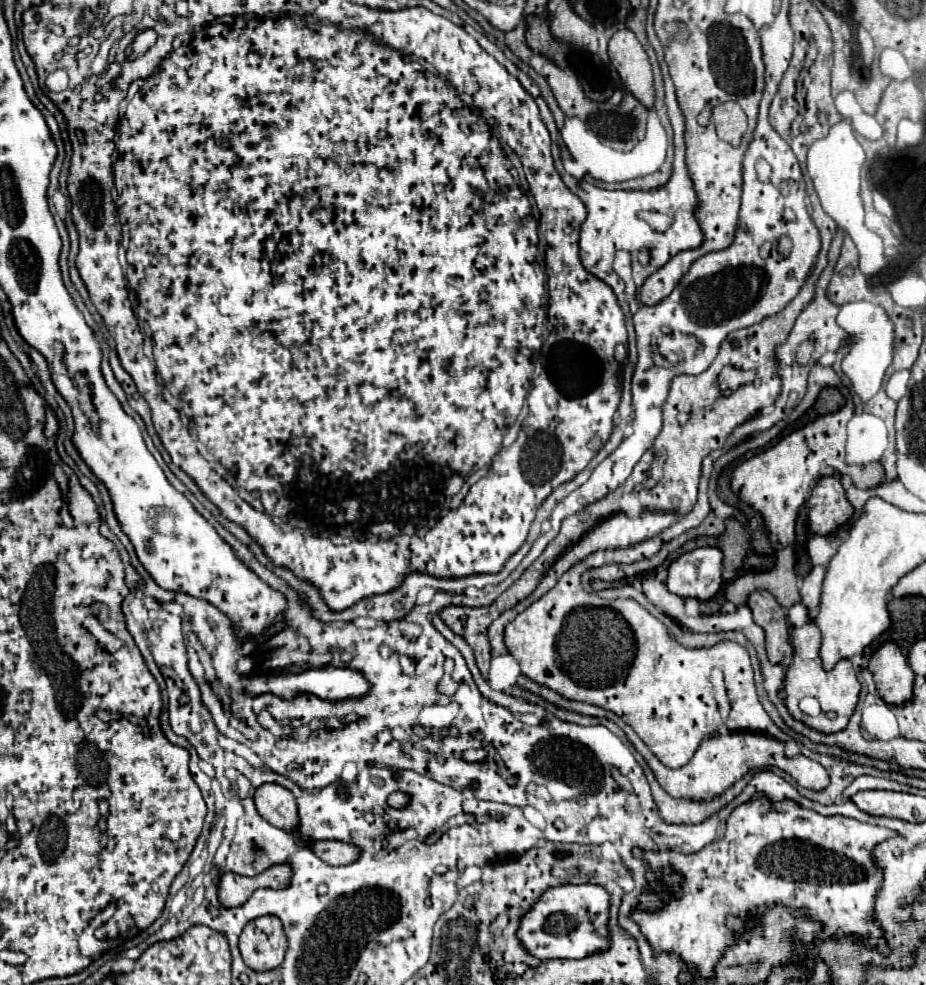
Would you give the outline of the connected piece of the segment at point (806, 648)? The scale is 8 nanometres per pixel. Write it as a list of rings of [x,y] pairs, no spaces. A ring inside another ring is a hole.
[[[807,622],[805,626],[801,628],[793,628],[791,632],[791,644],[795,648],[795,654],[793,654],[793,664],[787,668],[787,674],[785,674],[785,704],[789,708],[789,712],[801,720],[803,724],[819,730],[819,732],[825,732],[825,734],[831,734],[831,732],[839,732],[839,730],[845,730],[847,728],[847,722],[855,710],[855,704],[857,704],[857,696],[859,696],[859,682],[857,682],[857,676],[855,676],[855,670],[851,666],[849,660],[843,660],[839,662],[833,670],[825,672],[823,666],[821,666],[821,658],[819,658],[819,642],[821,642],[821,632],[817,628],[817,624],[813,622]],[[805,696],[813,696],[819,700],[821,704],[821,714],[819,716],[807,716],[799,710],[799,700],[805,698]],[[827,712],[833,712],[835,718],[827,718]]]

